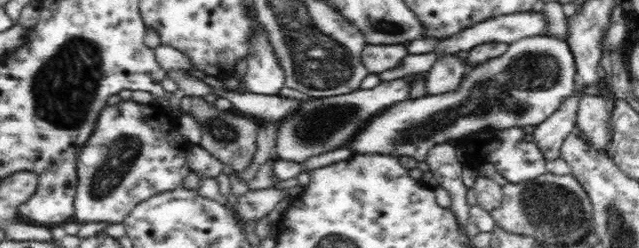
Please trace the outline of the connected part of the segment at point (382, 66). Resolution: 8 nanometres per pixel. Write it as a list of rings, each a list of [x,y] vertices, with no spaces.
[[[366,44],[361,53],[361,61],[368,74],[381,74],[397,67],[408,54],[404,44],[399,45],[369,45]]]

